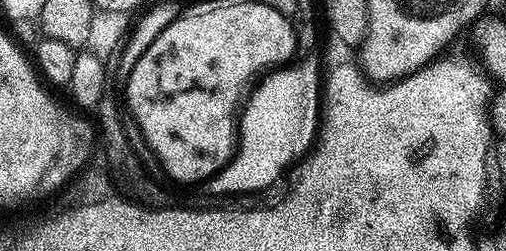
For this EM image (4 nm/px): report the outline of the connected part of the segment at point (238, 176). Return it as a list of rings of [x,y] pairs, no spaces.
[[[311,58],[299,59],[288,63],[286,66],[279,66],[274,70],[268,71],[254,85],[254,88],[256,87],[255,93],[253,93],[253,88],[250,95],[246,97],[245,103],[241,108],[241,115],[237,120],[237,147],[231,159],[227,161],[227,165],[221,171],[216,172],[210,180],[206,181],[205,188],[208,188],[213,195],[227,196],[230,192],[258,194],[265,187],[263,164],[279,164],[282,162],[283,156],[289,156],[292,152],[297,158],[308,155],[309,149],[317,139],[319,121],[321,119],[321,68],[319,72],[318,62],[307,60]]]

